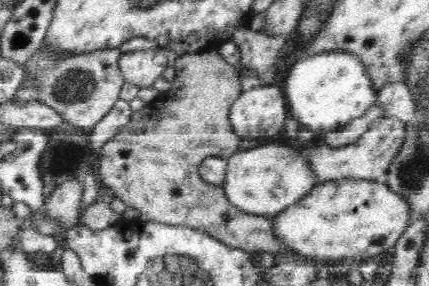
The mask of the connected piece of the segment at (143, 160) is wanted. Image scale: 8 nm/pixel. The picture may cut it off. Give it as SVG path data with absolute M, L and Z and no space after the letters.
M212 50L196 55L182 55L176 60L174 68L176 69L176 74L175 79L171 82L171 88L158 96L158 98L156 98L156 100L154 100L152 103L148 103L146 107L142 107L138 111L132 111L132 116L130 116L128 123L118 130L118 133L110 140L104 142L104 146L101 150L102 157L100 158L98 166L98 174L100 174L98 177L99 185L108 188L108 190L114 194L114 197L121 200L128 208L132 208L132 210L134 210L134 212L140 216L139 220L143 224L153 223L168 227L197 230L198 232L203 232L205 235L214 237L216 240L219 240L228 246L241 248L253 253L258 251L266 251L277 255L278 252L284 251L284 248L276 243L274 237L272 236L271 218L244 214L243 212L236 210L236 208L234 208L228 202L228 200L226 200L221 186L220 188L216 186L208 186L207 183L199 177L200 164L204 163L204 160L219 158L220 160L227 161L234 156L236 152L240 152L241 140L234 135L234 132L232 132L232 127L229 126L229 110L241 95L242 82L240 81L240 75L237 71L237 67L228 65L228 63L226 63L224 58L220 55L220 52L217 50Z

